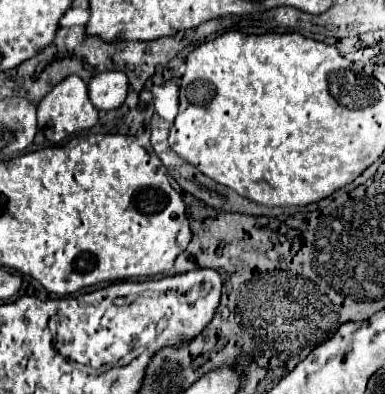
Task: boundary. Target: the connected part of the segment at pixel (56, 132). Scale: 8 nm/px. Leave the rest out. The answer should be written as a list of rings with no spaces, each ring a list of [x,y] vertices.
[[[68,75],[38,103],[38,129],[52,143],[60,143],[70,133],[90,129],[92,125],[96,125],[96,121],[98,121],[98,109],[90,103],[86,83],[78,75]]]

